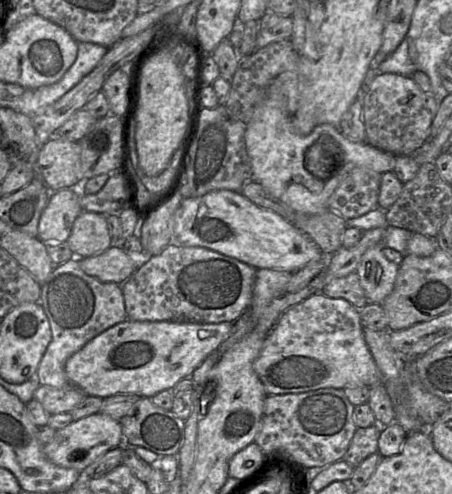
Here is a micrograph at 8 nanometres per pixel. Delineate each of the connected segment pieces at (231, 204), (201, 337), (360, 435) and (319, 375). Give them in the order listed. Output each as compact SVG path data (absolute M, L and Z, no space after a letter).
M226 189L215 190L203 196L184 199L174 214L173 233L174 233L174 243L170 245L207 248L210 250L219 252L223 255L235 258L257 269L265 268L265 269L272 269L272 270L279 270L279 271L296 272L304 268L306 265L308 265L310 262L314 261L315 259L318 259L320 255L323 253L312 239L310 239L305 233L303 233L300 229L298 229L293 223L289 222L288 220L283 218L281 215L271 210L264 209L256 205L255 203L253 203L251 200L249 200L247 197L245 197L242 193L238 191L232 191L232 190L226 190Z
M126 320L99 334L72 355L66 362L65 372L73 386L87 396L104 399L135 394L152 398L164 390L172 390L179 381L189 378L207 356L230 336L234 323Z
M377 423L367 428L357 428L342 460L355 469L367 457L377 453L382 428Z
M316 293L289 309L267 336L253 368L268 395L324 388L384 385L384 378L364 338L360 312L340 298Z

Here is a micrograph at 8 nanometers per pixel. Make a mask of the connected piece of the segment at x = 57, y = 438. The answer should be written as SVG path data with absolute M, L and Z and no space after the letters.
M97 413L56 430L52 441L43 446L43 452L53 464L81 472L106 452L119 447L122 442L124 438L121 423L108 415Z

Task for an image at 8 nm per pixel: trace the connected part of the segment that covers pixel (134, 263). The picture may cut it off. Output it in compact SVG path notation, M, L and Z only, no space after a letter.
M112 245L101 254L79 259L79 265L91 277L122 285L143 260L132 258L121 245Z

